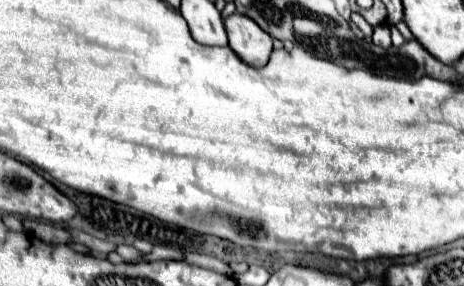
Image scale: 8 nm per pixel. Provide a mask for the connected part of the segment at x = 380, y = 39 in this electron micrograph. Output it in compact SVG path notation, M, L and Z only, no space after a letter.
M381 24L373 28L373 42L381 48L389 48L391 46L391 36L389 36L389 24Z

